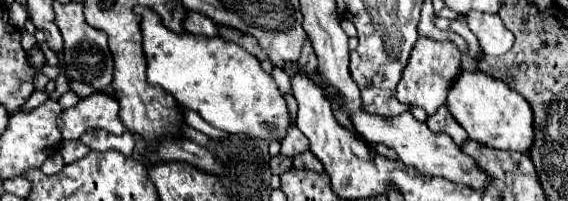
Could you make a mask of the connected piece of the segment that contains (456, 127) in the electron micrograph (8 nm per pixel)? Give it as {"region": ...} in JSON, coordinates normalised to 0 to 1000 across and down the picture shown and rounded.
{"region":[[[775,532],[761,582],[750,592],[750,622],[757,632],[757,652],[789,662],[806,721],[813,721],[824,692],[824,662],[810,632],[810,612],[803,612],[803,592],[792,572],[789,532]]]}

